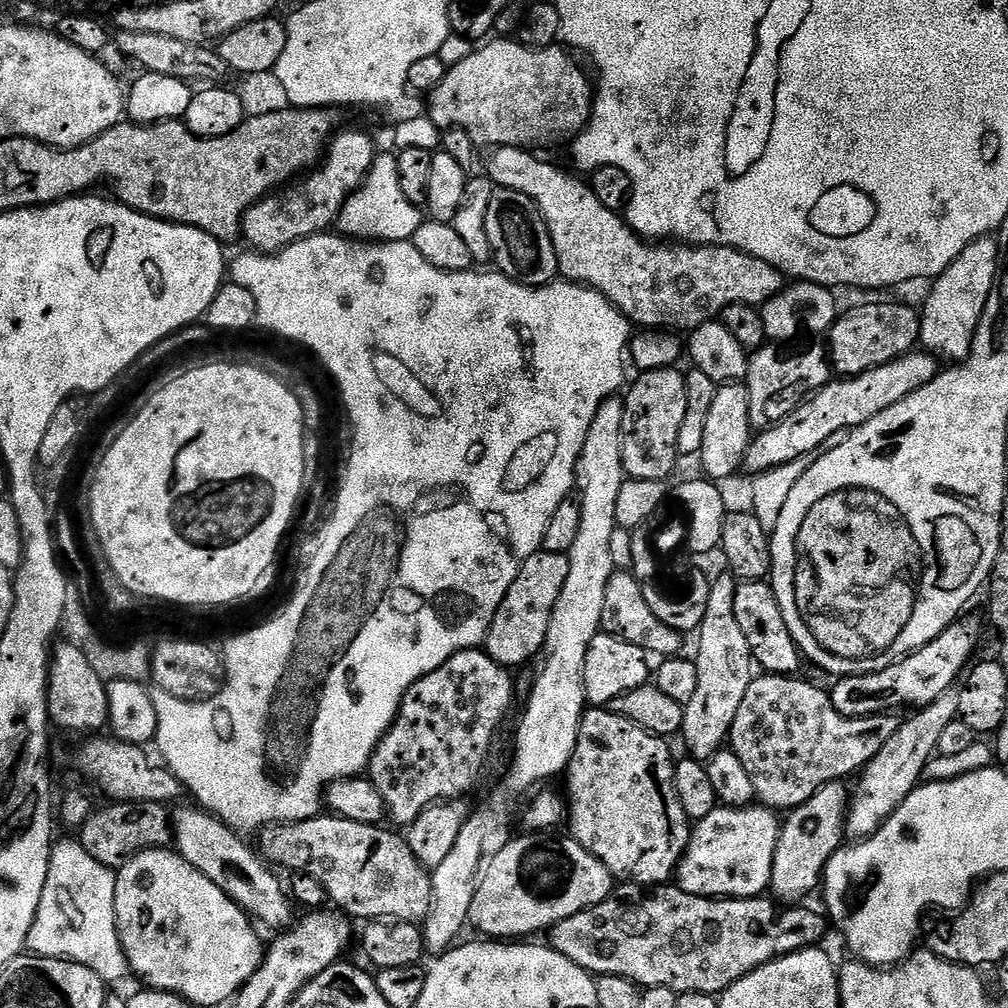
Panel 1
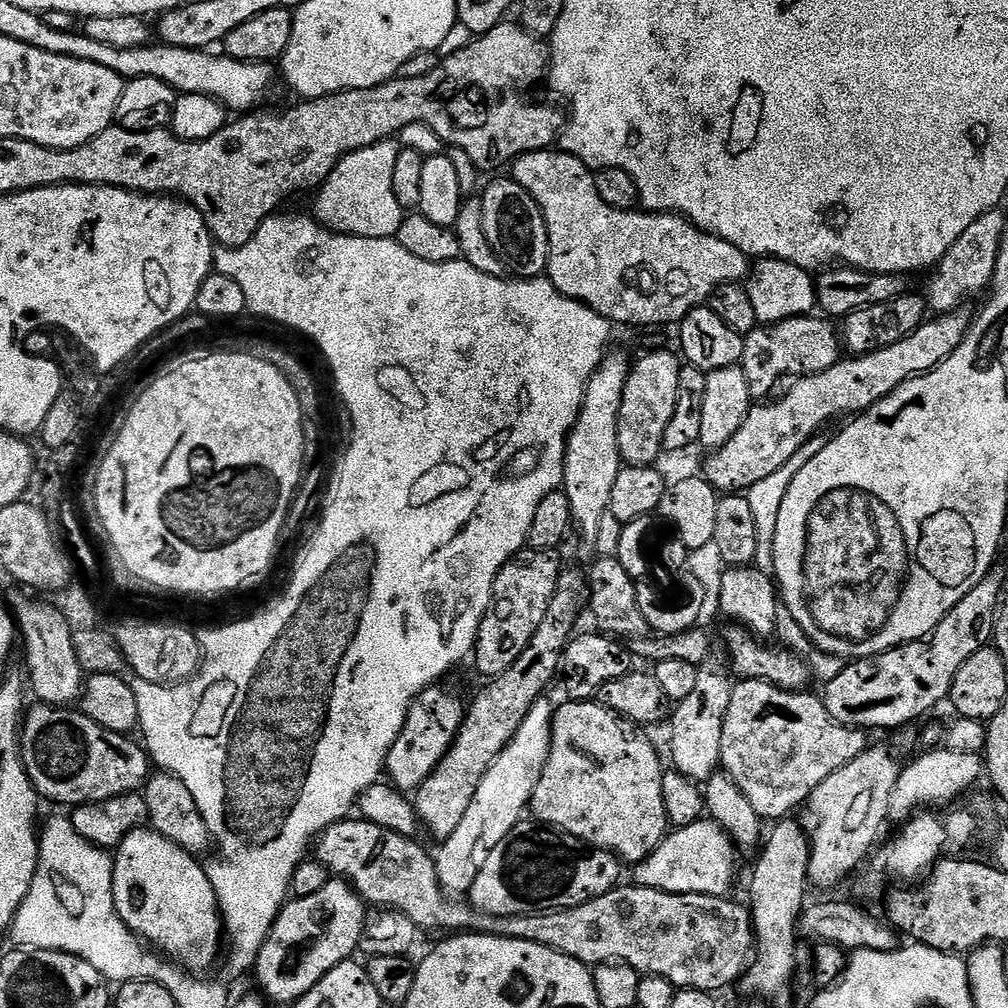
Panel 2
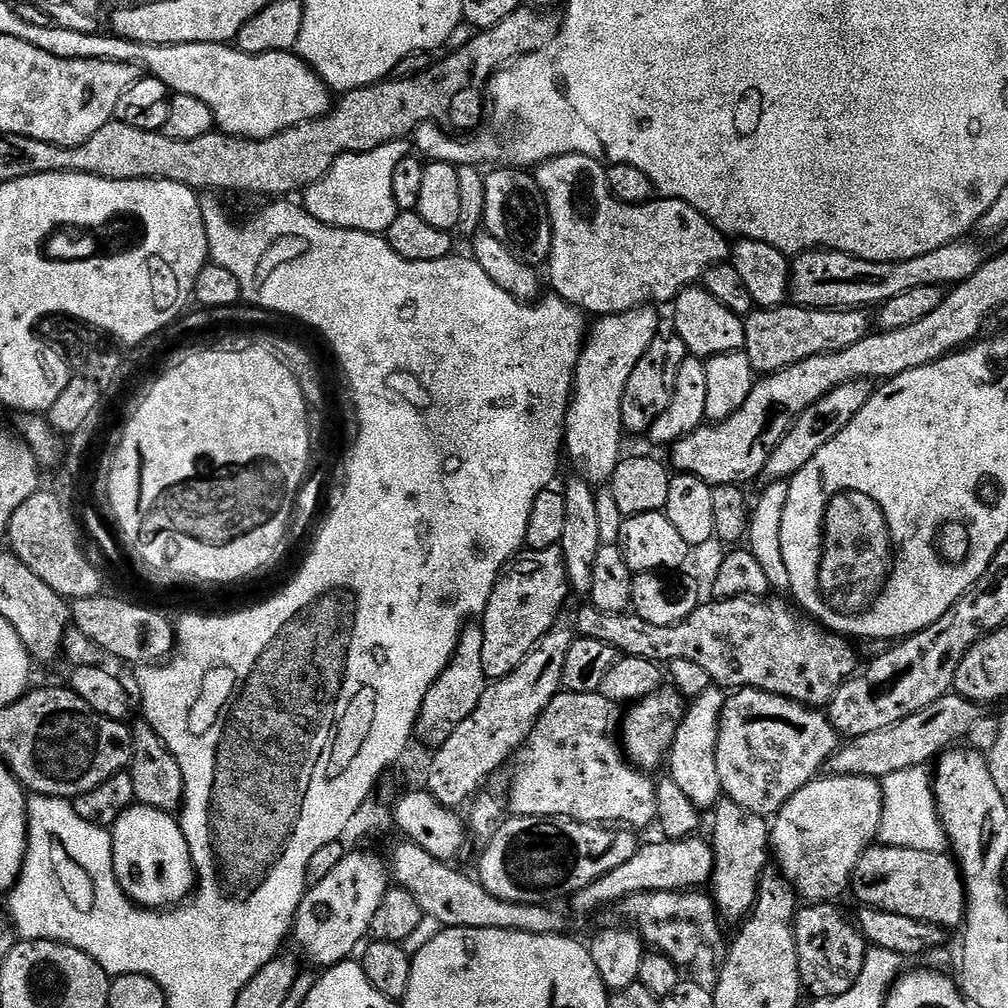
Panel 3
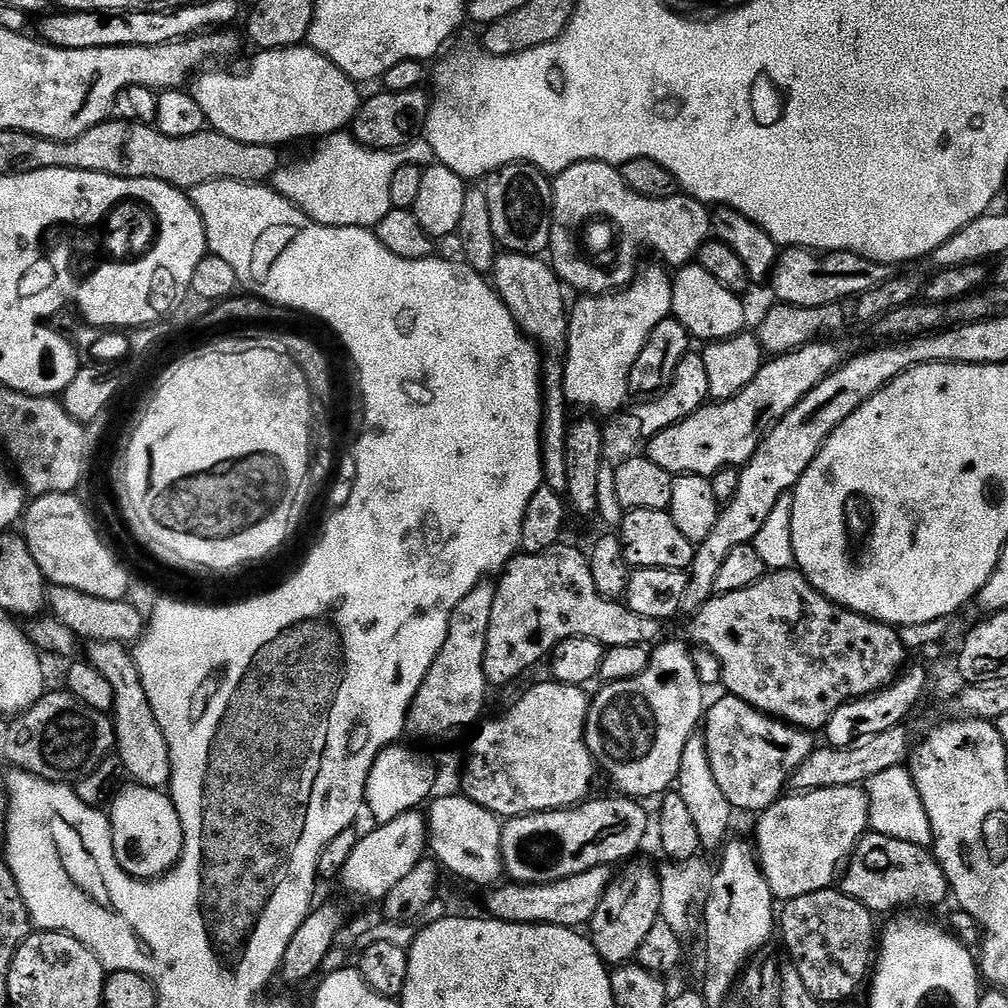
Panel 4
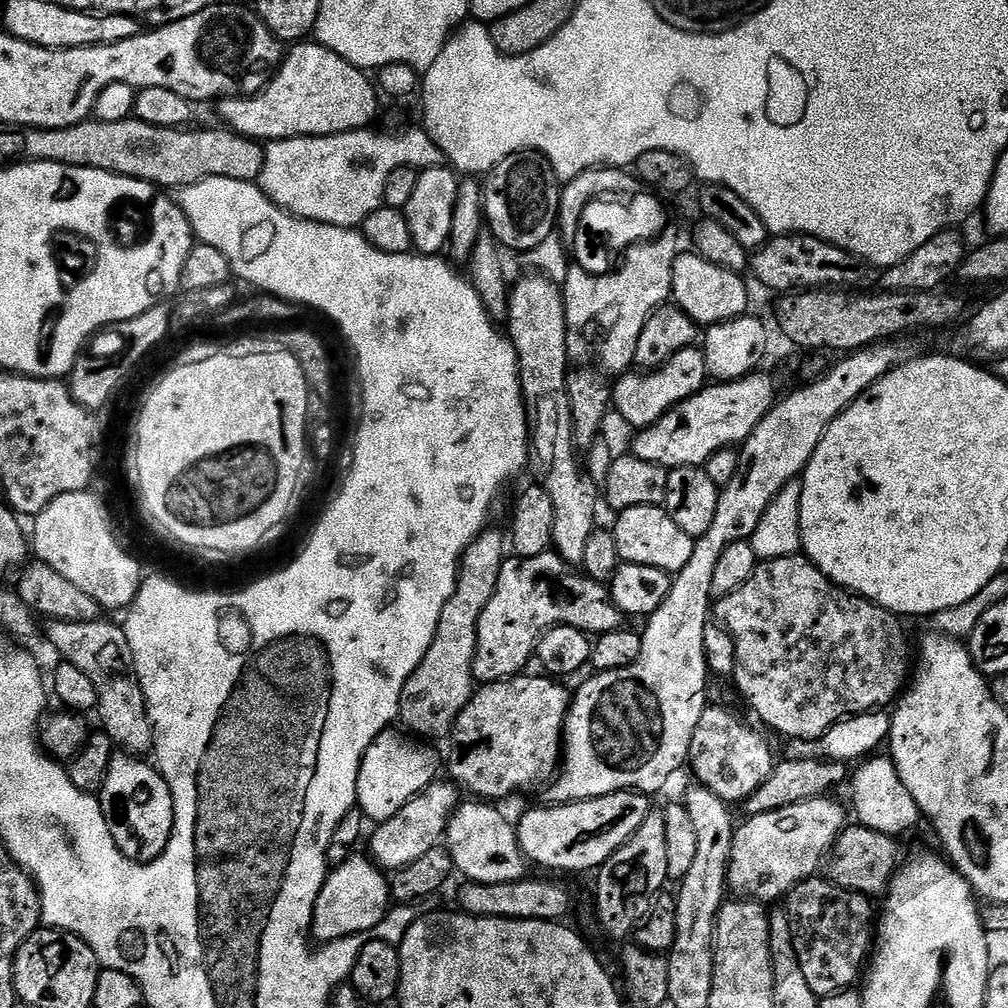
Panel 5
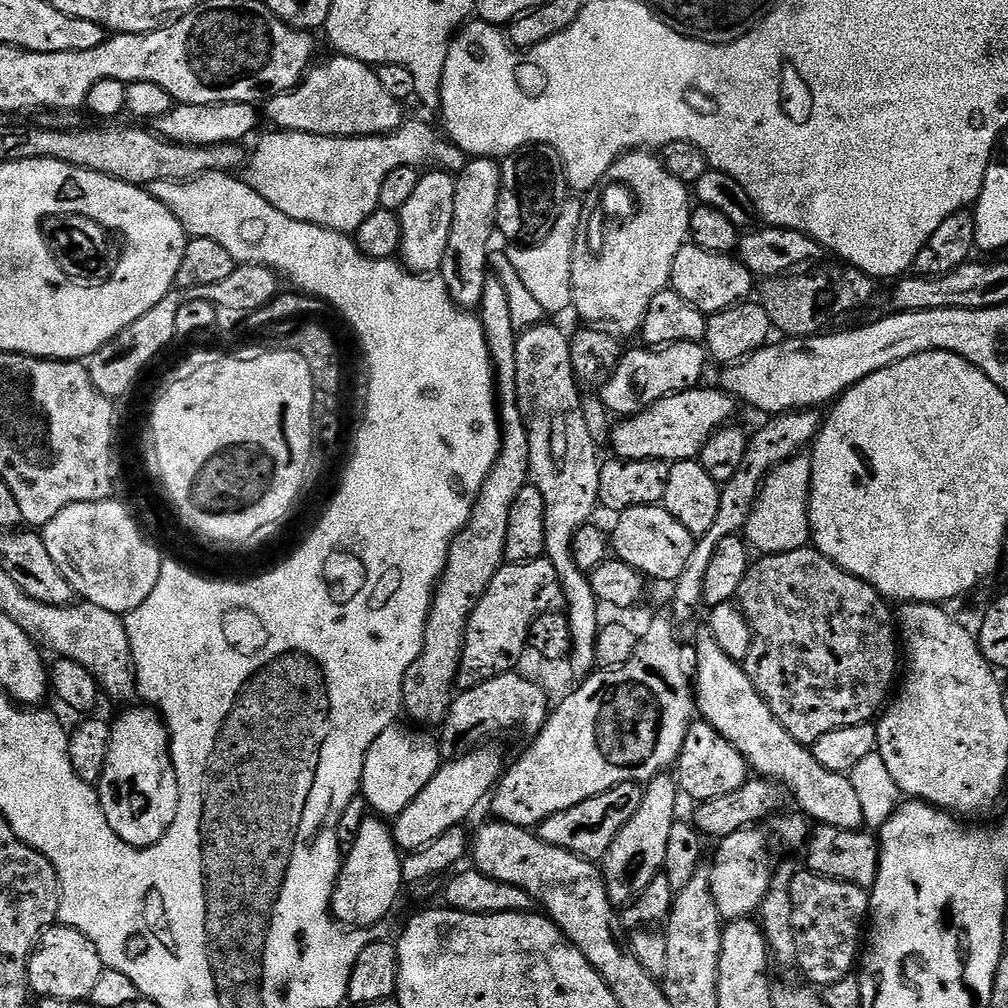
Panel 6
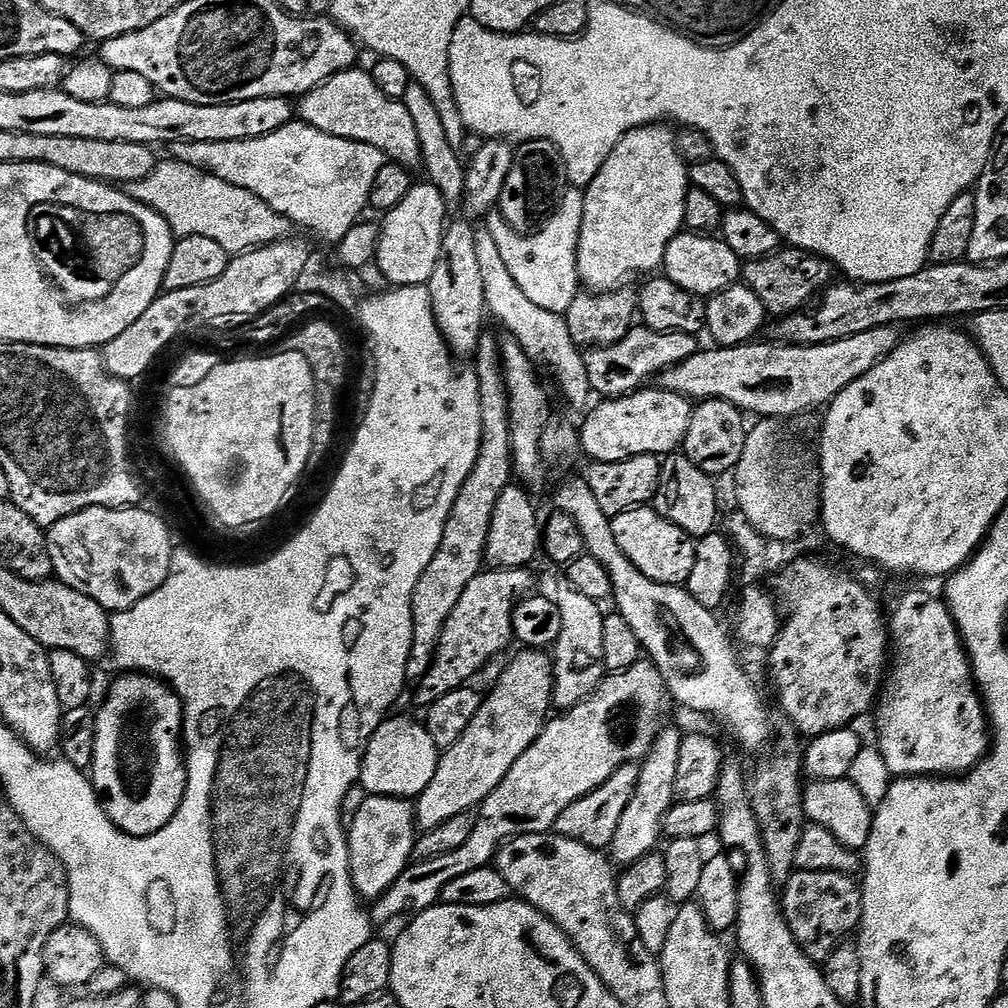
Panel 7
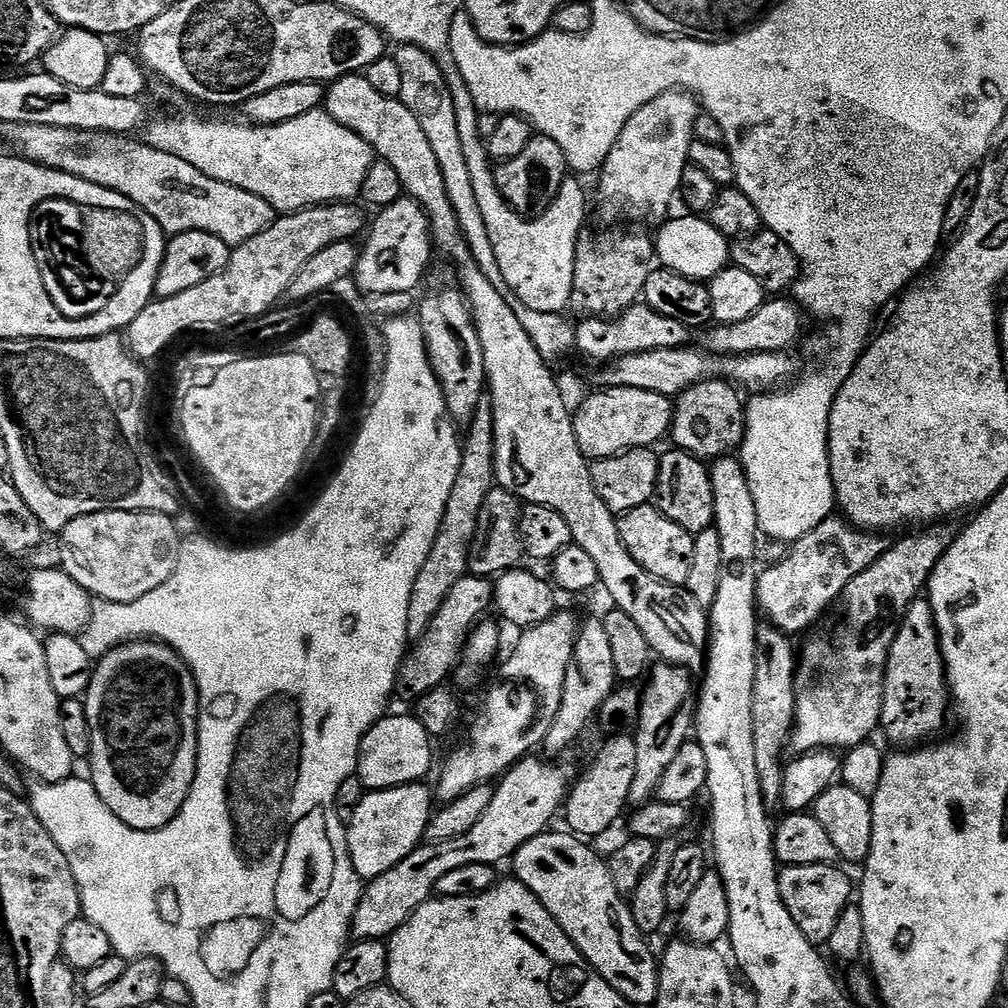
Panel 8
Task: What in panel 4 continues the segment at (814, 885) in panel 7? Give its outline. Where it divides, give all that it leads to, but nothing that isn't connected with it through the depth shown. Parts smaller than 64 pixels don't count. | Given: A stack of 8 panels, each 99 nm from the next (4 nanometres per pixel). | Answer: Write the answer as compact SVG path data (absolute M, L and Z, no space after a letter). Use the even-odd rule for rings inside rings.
M833 886L830 888L823 888L818 890L814 894L802 894L802 898L794 898L787 901L779 909L778 912L778 936L784 939L784 948L788 951L791 967L798 970L798 974L802 978L803 984L806 986L806 990L810 990L810 994L814 994L814 998L819 1000L821 1005L828 1006L828 1004L840 1004L843 1000L848 1000L856 991L860 988L860 983L867 981L870 976L870 969L874 964L874 949L878 944L878 924L874 921L874 913L870 911L866 906L862 906L862 902L858 902L853 896L848 895L847 892L841 892L839 887Z

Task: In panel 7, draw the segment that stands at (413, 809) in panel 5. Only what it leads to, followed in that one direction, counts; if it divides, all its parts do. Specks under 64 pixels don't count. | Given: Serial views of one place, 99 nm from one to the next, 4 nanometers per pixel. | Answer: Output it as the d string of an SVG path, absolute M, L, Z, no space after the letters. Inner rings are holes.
M524 650L496 680L489 696L480 701L478 714L466 726L462 738L454 746L443 749L430 786L415 797L416 827L420 832L442 826L454 814L479 809L484 799L510 774L510 766L530 750L544 729L552 703L553 657L544 650Z

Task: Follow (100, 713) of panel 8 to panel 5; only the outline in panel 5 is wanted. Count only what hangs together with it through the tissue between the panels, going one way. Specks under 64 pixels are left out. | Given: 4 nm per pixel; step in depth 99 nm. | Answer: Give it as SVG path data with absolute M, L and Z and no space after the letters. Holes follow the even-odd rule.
M136 754L113 755L104 788L98 794L106 826L110 826L118 850L139 864L149 864L164 853L174 826L172 784L164 779L159 767L151 768L144 760Z

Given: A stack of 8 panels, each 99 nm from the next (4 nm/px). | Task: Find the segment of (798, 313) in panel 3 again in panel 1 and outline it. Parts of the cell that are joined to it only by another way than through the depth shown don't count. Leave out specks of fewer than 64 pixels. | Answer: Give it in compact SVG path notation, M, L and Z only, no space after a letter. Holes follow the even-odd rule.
M768 342L749 355L746 387L753 425L771 426L779 420L785 420L813 392L825 388L828 381L833 379L830 357L823 343L804 344L801 348L792 347L796 346Z

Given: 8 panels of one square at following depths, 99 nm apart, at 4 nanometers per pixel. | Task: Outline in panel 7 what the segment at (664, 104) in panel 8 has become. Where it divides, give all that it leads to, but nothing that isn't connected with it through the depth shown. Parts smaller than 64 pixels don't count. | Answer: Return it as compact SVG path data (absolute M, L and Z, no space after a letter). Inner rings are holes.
M663 123L647 124L627 132L614 146L614 150L610 150L610 158L606 158L606 162L602 162L602 170L598 170L594 182L590 182L587 188L583 189L584 209L582 210L582 230L578 234L578 246L576 247L576 269L580 275L581 285L591 293L613 292L632 282L630 280L635 276L644 278L655 273L663 265L666 246L684 228L684 203L690 187L690 168L676 152L676 132L664 127Z

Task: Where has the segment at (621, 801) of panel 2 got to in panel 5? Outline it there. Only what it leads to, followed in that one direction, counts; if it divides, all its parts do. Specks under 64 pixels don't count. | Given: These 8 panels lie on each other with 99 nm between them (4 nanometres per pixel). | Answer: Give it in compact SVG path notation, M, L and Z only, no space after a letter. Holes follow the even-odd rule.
M521 674L511 680L500 680L496 684L477 687L462 714L458 714L458 722L452 727L452 749L448 756L446 752L446 772L453 776L449 777L465 793L473 792L476 795L473 797L481 801L500 802L496 800L504 800L515 792L524 792L539 784L547 785L561 767L564 723L568 717L570 692L560 685L563 683L559 679L549 678L544 674L528 675Z

